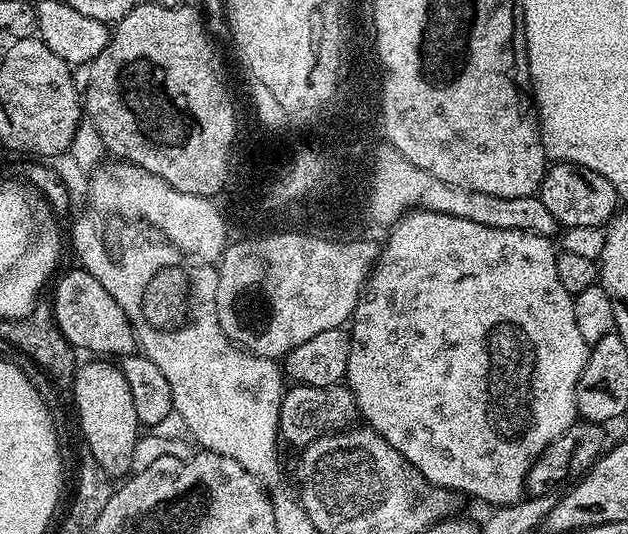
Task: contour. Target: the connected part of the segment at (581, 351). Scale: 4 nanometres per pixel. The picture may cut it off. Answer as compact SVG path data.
M413 212L395 231L393 241L381 247L374 264L374 282L371 282L360 311L356 311L357 320L349 327L350 355L344 382L354 393L359 415L370 421L367 422L369 429L375 430L389 446L396 448L396 452L400 452L407 463L417 473L419 470L432 485L464 490L482 502L491 502L490 506L494 508L512 505L524 498L526 477L532 464L544 448L568 427L575 425L579 417L577 382L584 372L591 343L586 342L584 336L580 336L580 328L576 328L574 299L568 288L560 284L560 276L556 272L558 254L553 245L555 243L551 239L527 230L485 226L455 214L442 217L428 212Z

